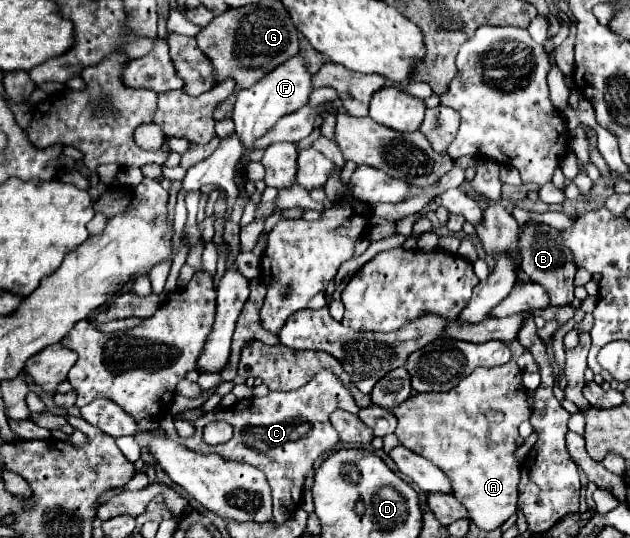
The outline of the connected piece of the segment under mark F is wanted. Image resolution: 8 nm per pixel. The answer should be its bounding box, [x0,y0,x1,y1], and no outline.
[233,55,313,153]

